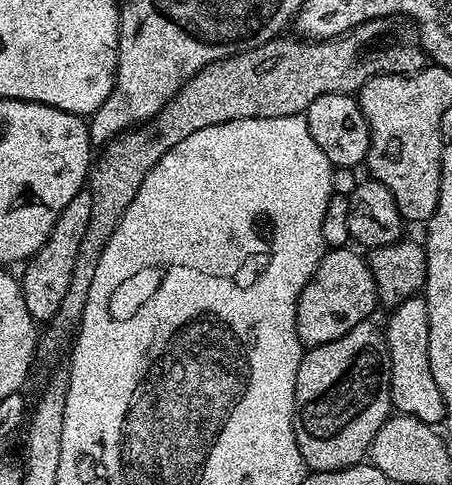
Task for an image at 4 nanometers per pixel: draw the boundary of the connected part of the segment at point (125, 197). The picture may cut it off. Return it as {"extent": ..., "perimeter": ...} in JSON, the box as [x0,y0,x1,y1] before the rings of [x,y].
{"extent":[39,17,427,351],"perimeter":[[[401,17],[372,19],[334,39],[285,38],[278,37],[250,51],[207,65],[177,90],[173,100],[154,119],[122,131],[100,148],[101,156],[98,159],[96,156],[87,180],[91,221],[87,221],[87,233],[83,233],[79,257],[75,257],[75,273],[71,273],[71,285],[67,285],[59,313],[49,320],[40,336],[39,343],[44,350],[45,347],[51,351],[63,346],[81,326],[87,293],[99,266],[99,257],[103,257],[103,249],[107,249],[107,241],[111,241],[111,233],[115,233],[123,213],[127,213],[127,205],[135,201],[135,193],[139,193],[139,185],[143,185],[149,170],[168,151],[175,149],[183,137],[236,119],[301,115],[315,97],[327,93],[353,95],[376,75],[414,75],[427,65],[416,26]]]}

